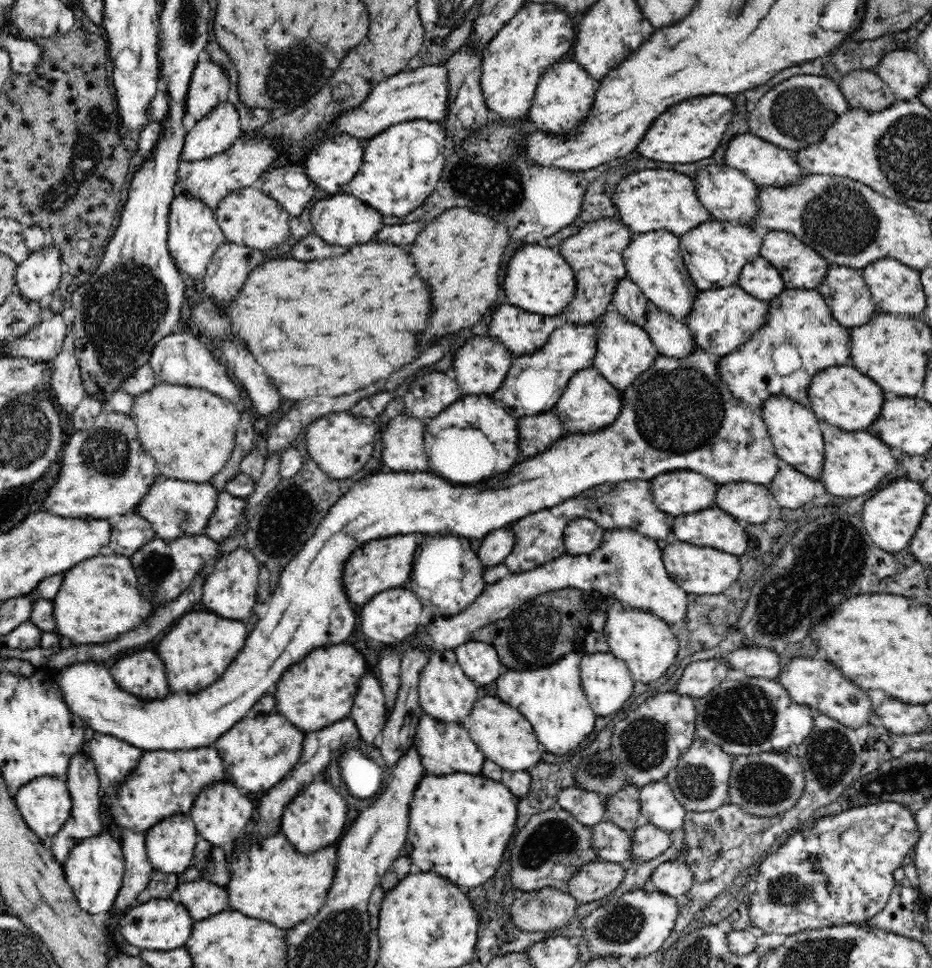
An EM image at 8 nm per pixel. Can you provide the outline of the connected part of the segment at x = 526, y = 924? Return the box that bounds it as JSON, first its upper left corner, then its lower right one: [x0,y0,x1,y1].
[512,887,578,932]

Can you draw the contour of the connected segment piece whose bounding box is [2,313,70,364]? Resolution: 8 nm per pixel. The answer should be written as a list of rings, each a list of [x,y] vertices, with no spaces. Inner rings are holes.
[[[53,313],[40,321],[22,337],[2,340],[10,357],[34,359],[38,363],[48,363],[62,350],[66,334],[70,330],[68,321],[59,313]]]

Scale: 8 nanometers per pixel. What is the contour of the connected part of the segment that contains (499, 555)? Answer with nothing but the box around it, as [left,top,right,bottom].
[478,526,515,570]

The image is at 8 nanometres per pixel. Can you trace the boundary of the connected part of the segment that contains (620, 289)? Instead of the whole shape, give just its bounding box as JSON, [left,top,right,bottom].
[611,278,649,326]

